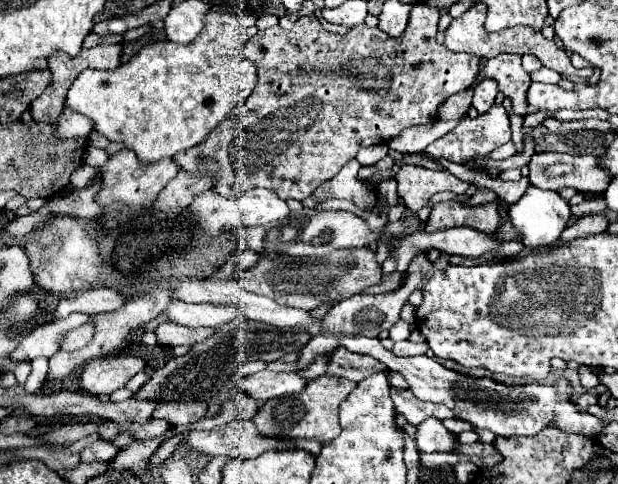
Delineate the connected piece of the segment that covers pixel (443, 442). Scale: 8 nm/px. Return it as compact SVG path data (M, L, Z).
M425 419L417 427L417 449L425 453L435 453L435 451L453 451L455 449L455 437L451 431L443 427L439 419Z

